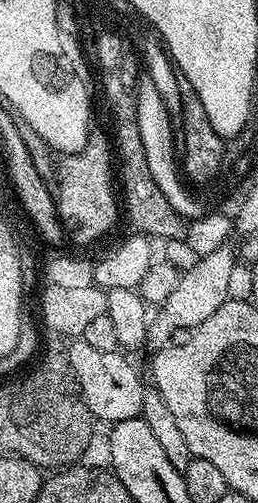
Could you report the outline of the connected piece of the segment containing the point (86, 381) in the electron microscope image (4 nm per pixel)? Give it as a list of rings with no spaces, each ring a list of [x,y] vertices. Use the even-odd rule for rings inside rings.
[[[83,337],[69,342],[67,353],[80,395],[93,420],[100,422],[101,419],[105,423],[104,425],[111,425],[141,418],[142,393],[146,383],[145,380],[140,380],[135,365],[126,356],[120,355],[124,353],[119,350],[105,353],[102,350],[93,349],[92,346],[86,345]]]

